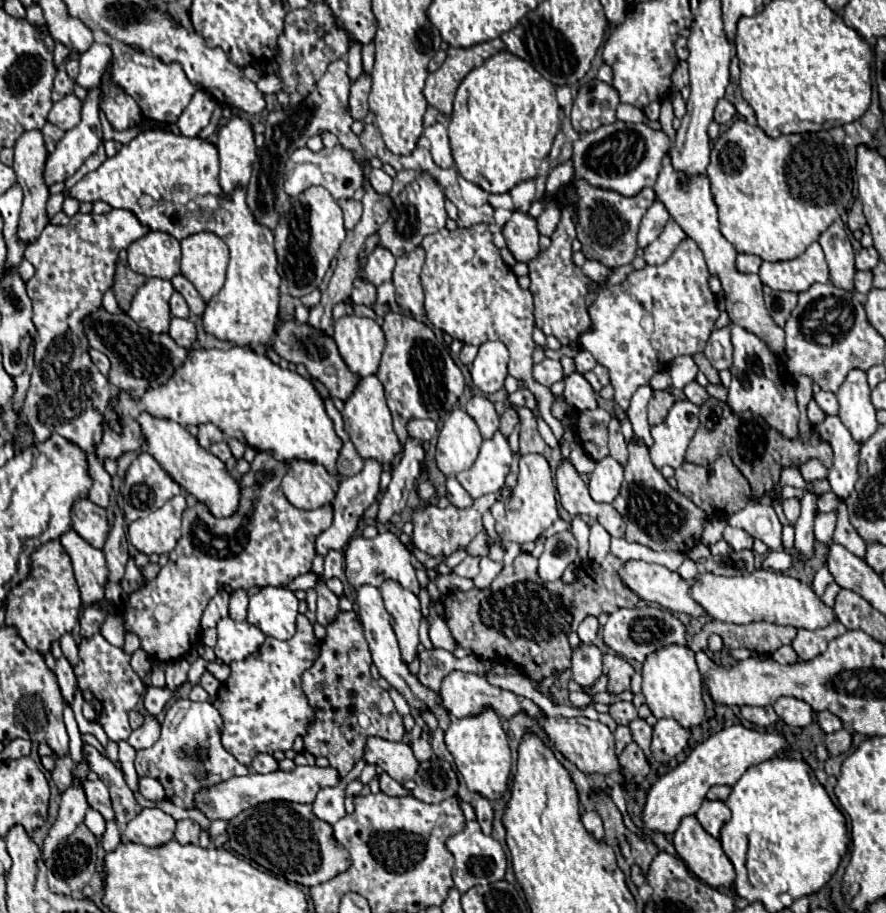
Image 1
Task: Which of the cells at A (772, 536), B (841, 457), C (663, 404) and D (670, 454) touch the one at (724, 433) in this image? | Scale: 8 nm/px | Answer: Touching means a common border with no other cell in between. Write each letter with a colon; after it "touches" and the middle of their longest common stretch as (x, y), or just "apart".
A: touches (759, 501)
B: touches (827, 444)
C: apart
D: touches (694, 433)

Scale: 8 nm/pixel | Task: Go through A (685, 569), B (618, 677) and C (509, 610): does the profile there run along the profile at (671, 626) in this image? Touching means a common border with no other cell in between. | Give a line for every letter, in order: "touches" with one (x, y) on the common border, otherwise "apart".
A: apart
B: touches (619, 656)
C: touches (622, 608)

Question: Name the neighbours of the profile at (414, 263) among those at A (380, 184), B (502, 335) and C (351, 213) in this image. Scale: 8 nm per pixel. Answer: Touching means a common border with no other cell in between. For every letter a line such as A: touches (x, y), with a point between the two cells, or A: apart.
A: apart
B: touches (420, 278)
C: apart

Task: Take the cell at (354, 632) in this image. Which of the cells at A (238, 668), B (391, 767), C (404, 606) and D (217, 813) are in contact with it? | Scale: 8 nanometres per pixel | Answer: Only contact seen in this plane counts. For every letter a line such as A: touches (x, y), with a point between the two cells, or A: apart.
A: touches (304, 692)
B: touches (378, 737)
C: apart
D: touches (336, 771)

